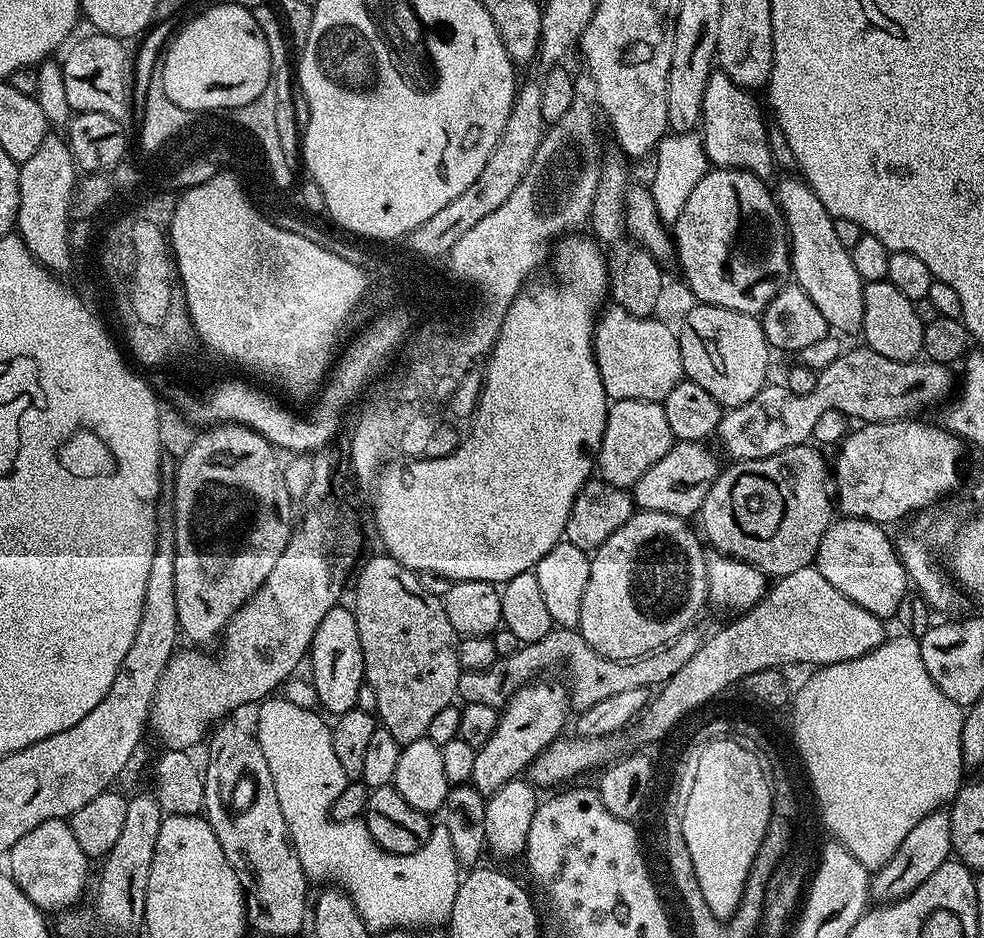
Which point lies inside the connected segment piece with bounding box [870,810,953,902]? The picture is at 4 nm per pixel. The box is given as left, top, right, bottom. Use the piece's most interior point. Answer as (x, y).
(929, 845)

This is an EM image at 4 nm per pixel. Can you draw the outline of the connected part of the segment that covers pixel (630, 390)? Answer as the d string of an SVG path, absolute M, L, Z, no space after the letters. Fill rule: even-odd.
M619 306L611 307L605 307L599 313L594 324L596 365L598 366L598 374L602 378L605 397L609 401L655 400L662 402L666 398L666 394L670 394L670 390L674 390L674 386L678 386L678 382L685 379L679 335L673 328L664 325L658 319L635 316Z

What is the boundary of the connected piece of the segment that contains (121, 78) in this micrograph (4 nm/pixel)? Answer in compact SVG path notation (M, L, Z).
M91 34L80 40L62 57L66 86L66 102L73 113L93 112L94 114L110 114L124 118L128 112L128 52L124 49L125 41L114 36Z

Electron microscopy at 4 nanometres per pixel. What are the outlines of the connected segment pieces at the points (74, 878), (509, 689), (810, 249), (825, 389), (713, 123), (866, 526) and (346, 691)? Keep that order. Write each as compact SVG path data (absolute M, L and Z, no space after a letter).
M67 819L47 820L42 826L34 826L30 834L18 838L6 857L12 881L45 914L63 913L80 900L84 887L88 884L88 864L90 858L78 846L74 830Z
M696 626L688 628L678 634L678 638L650 654L642 654L633 660L611 660L591 648L579 630L553 627L552 632L546 634L546 638L533 644L525 644L514 654L497 658L488 669L481 672L461 671L458 678L458 696L464 704L481 704L500 710L519 688L535 681L539 672L564 664L568 671L566 687L571 707L577 713L582 713L590 706L598 706L598 702L606 702L606 698L614 698L614 694L653 686L652 684L662 686L667 680L674 678L674 674L678 674L678 670L682 670L682 666L686 666L686 662L690 662L690 658L694 658L694 654L698 654L698 650L704 645L705 633L700 633L698 629Z
M803 178L784 180L780 185L775 185L774 195L784 212L784 221L788 224L788 235L792 246L792 276L795 283L799 284L802 290L806 290L806 294L810 294L810 302L818 306L822 318L826 318L828 327L833 333L859 333L864 326L862 314L864 313L864 285L866 282L858 274L858 270L854 270L852 253L846 246L842 246L842 241L834 230L834 217L828 213L826 206L822 206L818 194L814 194L808 181Z
M859 346L841 351L839 358L830 362L830 366L819 369L814 390L810 394L794 394L783 383L769 383L761 392L754 394L750 402L740 408L729 408L720 417L720 425L716 427L715 435L720 436L720 444L724 447L723 455L729 461L757 460L770 458L770 454L778 454L782 450L790 450L799 444L806 444L812 440L814 425L818 417L826 414L826 410L838 410L846 417L856 422L877 424L891 420L906 420L919 417L920 412L932 408L935 404L943 405L951 401L954 396L954 380L952 384L953 369L947 364L939 364L927 358L915 360L895 360L878 354L867 346Z
M713 71L704 95L702 135L709 165L718 168L740 168L758 177L768 178L774 172L768 124L747 88L739 88L725 72Z
M853 516L833 519L818 546L814 567L822 574L822 578L826 578L826 582L830 582L830 586L834 586L834 590L842 590L842 594L846 594L850 602L858 602L862 610L870 610L870 614L881 618L892 618L898 610L898 602L902 602L902 598L910 591L910 581L896 553L893 537L888 537L884 532L887 531L881 525L869 520L859 520Z
M337 606L331 608L318 622L318 630L312 639L310 664L312 676L310 683L316 691L319 707L325 708L332 718L346 714L358 702L358 690L365 684L362 642L358 638L356 613L351 607Z

